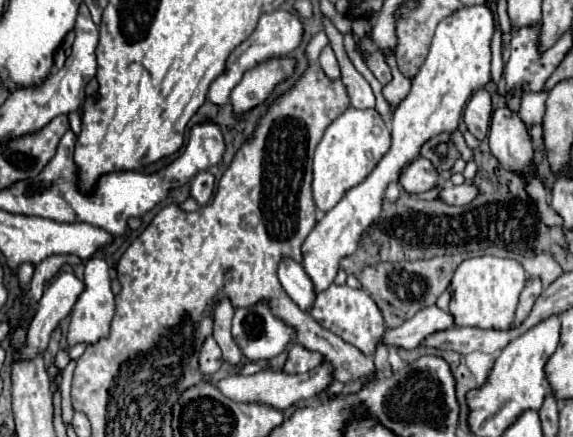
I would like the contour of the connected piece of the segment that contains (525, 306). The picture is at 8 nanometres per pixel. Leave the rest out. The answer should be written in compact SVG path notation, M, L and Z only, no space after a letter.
M530 279L528 285L524 287L524 291L520 293L520 303L518 303L518 309L516 309L514 327L518 327L530 315L530 309L534 305L534 301L540 297L540 293L542 293L542 283L538 279Z

